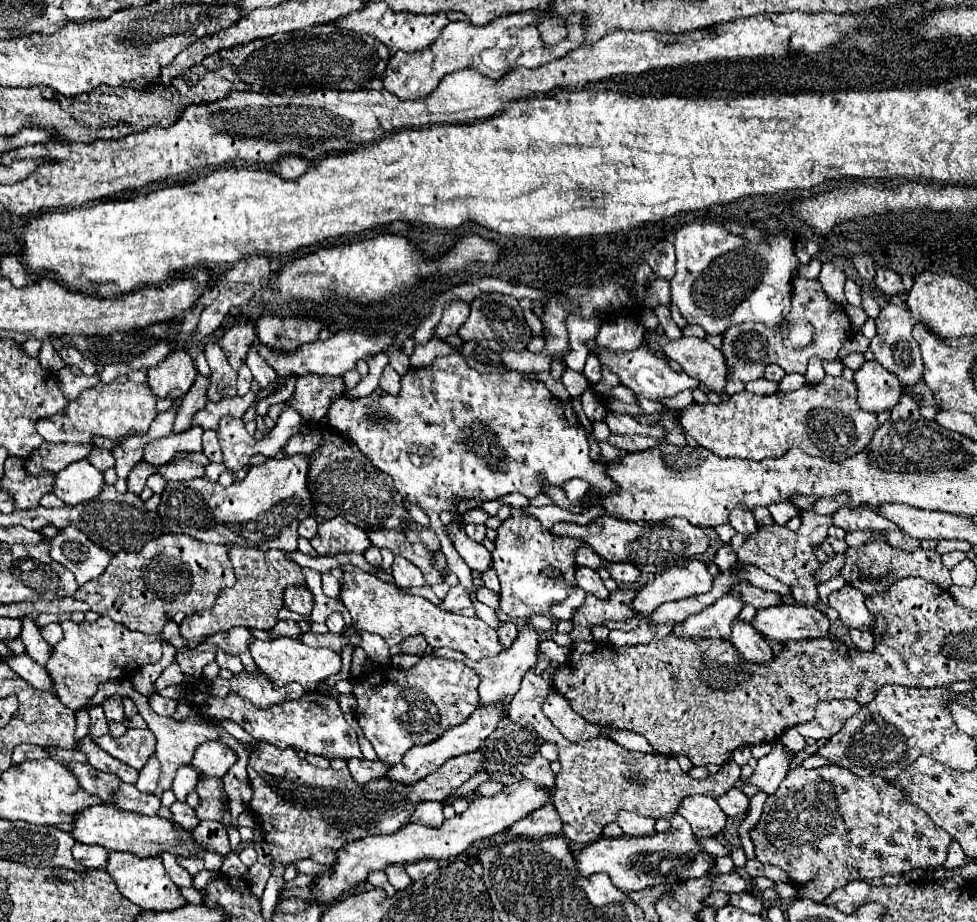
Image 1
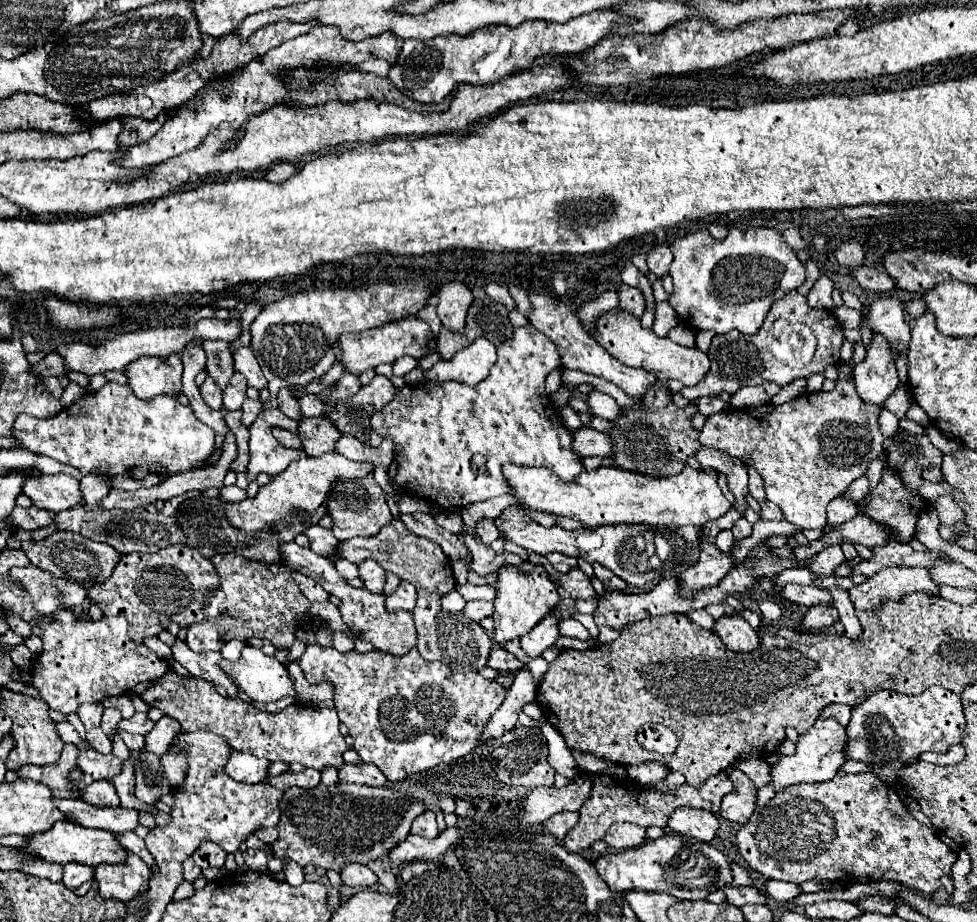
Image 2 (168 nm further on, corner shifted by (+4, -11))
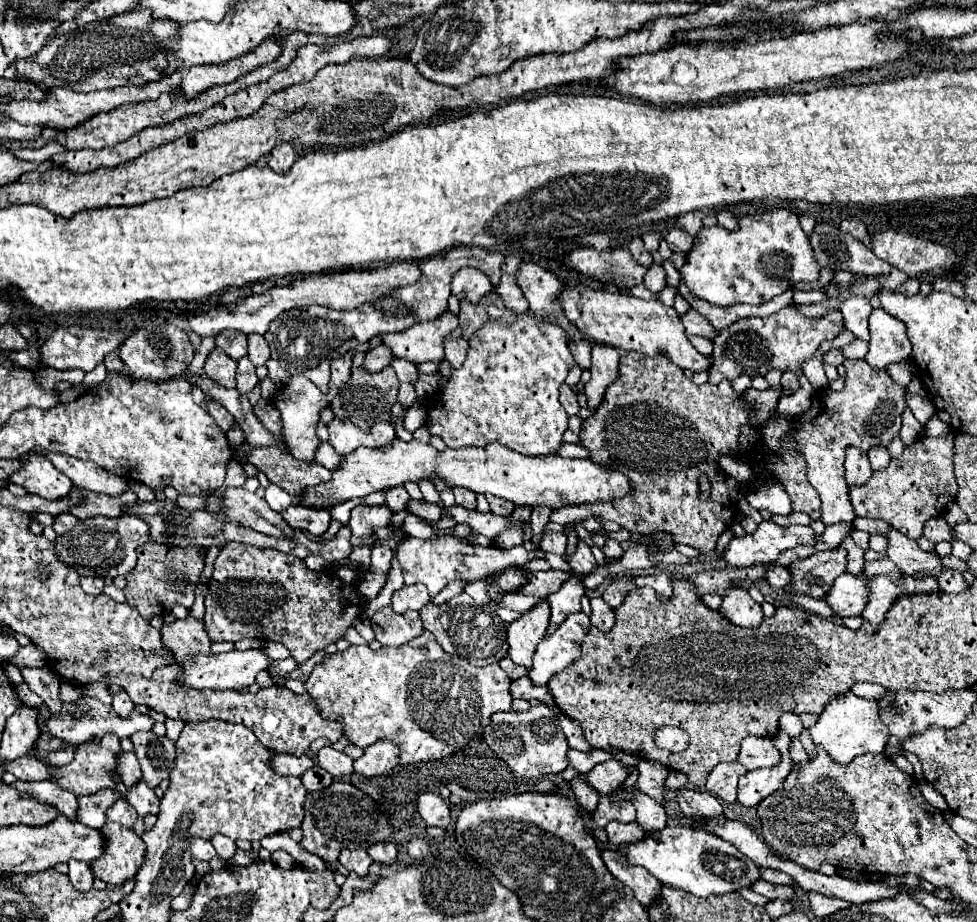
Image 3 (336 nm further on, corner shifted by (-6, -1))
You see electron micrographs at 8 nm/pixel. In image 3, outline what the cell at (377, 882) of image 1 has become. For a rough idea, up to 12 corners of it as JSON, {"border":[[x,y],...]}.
{"border":[[342,850],[338,862],[366,876],[374,860],[366,850]]}

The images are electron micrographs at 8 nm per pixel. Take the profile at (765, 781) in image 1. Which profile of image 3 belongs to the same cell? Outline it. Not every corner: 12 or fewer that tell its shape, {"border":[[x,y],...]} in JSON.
{"border":[[832,698],[806,728],[836,764],[884,752],[876,702]]}

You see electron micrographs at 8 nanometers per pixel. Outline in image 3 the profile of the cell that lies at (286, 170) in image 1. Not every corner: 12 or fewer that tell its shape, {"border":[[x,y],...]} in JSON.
{"border":[[276,144],[268,166],[286,174],[298,154],[290,144]]}

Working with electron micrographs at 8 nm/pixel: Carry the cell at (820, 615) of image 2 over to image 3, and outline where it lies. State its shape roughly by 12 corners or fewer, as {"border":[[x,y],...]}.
{"border":[[842,574],[824,600],[838,618],[862,614],[864,576]]}

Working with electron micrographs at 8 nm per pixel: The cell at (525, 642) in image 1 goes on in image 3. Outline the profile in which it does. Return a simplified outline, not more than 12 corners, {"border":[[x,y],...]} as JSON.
{"border":[[576,580],[564,582],[546,598],[550,622],[560,626],[580,612],[584,588]]}

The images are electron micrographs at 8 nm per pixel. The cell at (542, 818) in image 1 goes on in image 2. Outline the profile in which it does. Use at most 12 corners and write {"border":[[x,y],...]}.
{"border":[[558,812],[542,826],[562,840],[578,822],[578,812]]}

